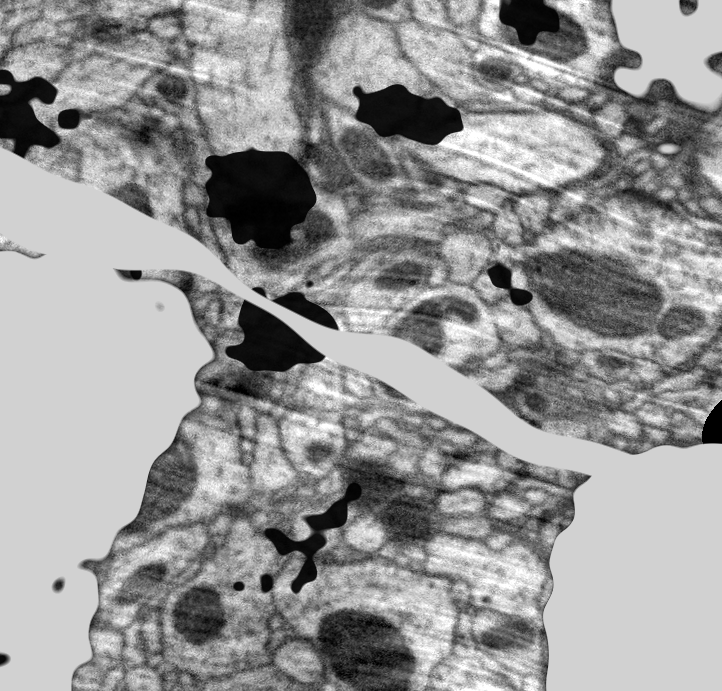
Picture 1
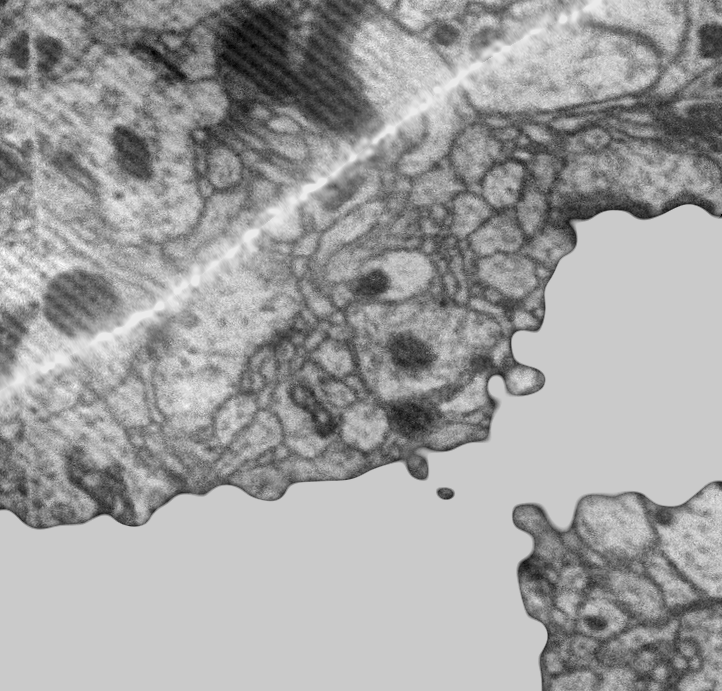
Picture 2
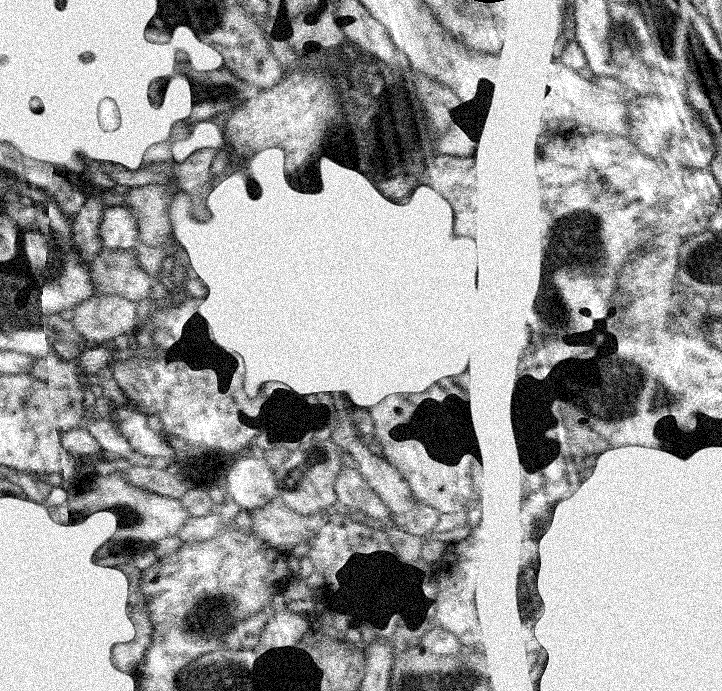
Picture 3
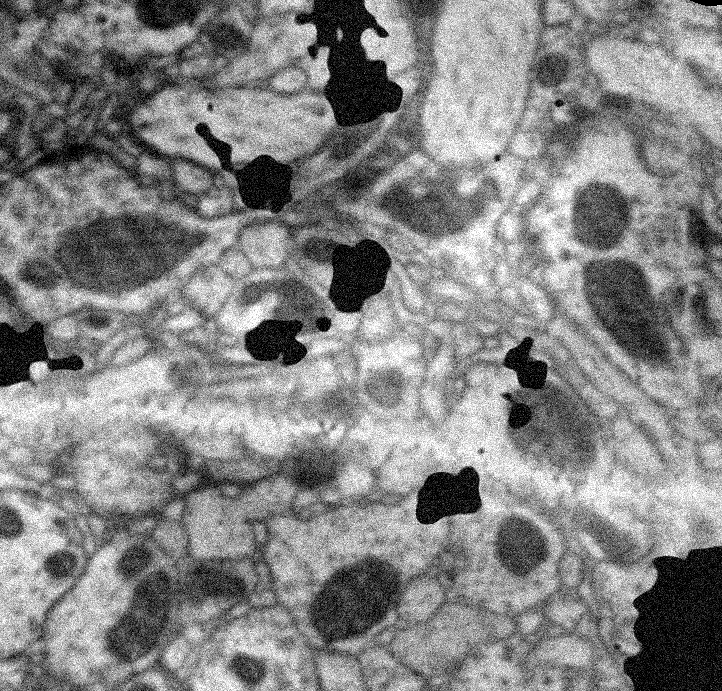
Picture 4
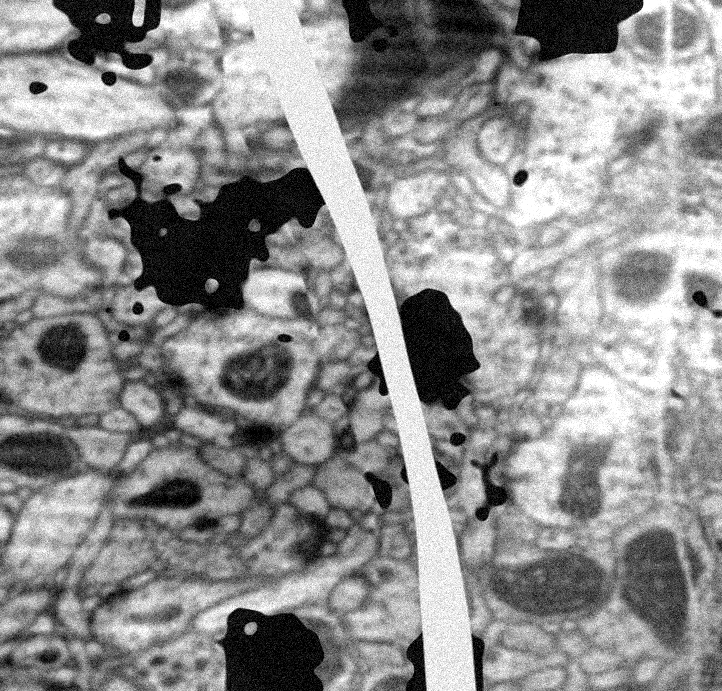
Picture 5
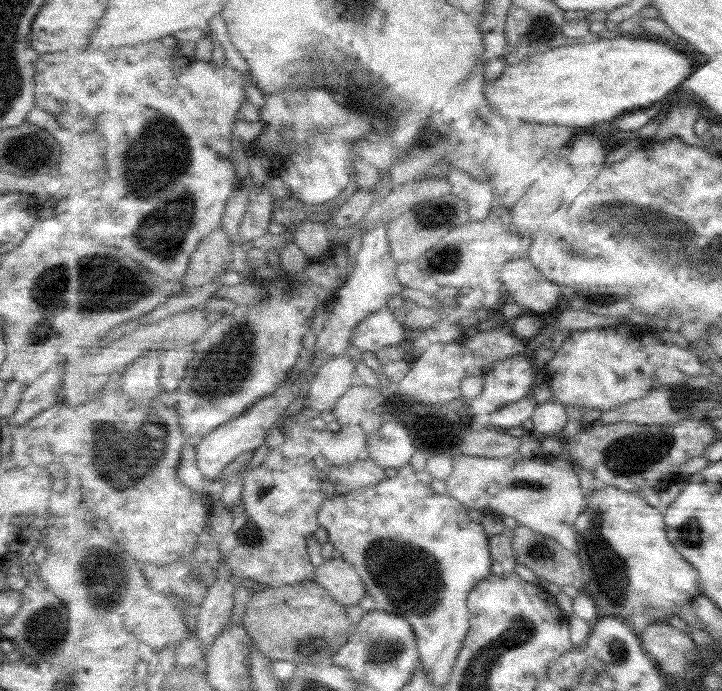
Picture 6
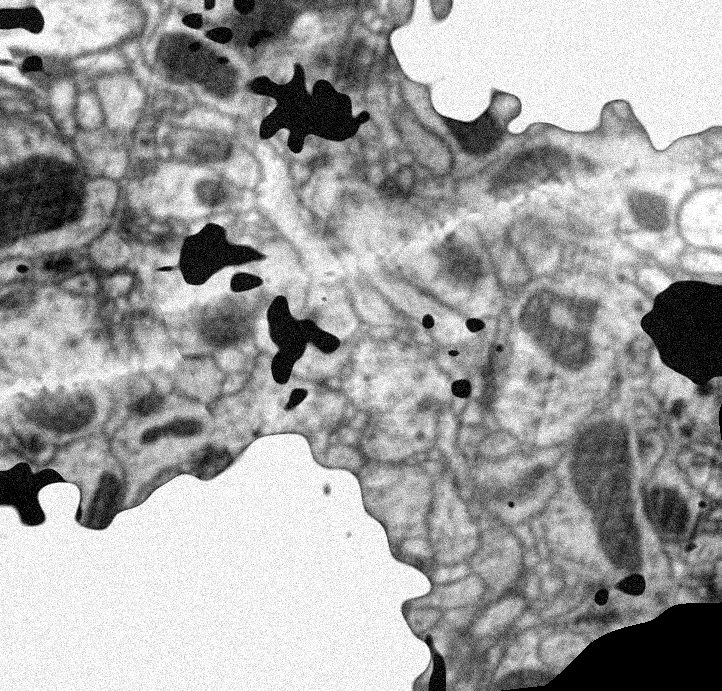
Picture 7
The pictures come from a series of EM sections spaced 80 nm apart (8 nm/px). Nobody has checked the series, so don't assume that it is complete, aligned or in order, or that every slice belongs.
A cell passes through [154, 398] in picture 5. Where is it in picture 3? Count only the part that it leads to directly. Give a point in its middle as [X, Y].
[104, 432]

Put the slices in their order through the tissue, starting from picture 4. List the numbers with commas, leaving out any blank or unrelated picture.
4, 1, 6, 7, 3, 2, 5

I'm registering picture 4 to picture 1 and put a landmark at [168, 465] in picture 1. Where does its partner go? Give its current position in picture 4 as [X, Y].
[535, 404]

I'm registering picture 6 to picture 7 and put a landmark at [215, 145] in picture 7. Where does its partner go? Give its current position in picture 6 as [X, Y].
[427, 216]

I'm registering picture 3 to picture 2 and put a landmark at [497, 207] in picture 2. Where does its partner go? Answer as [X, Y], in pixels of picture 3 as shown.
[117, 251]

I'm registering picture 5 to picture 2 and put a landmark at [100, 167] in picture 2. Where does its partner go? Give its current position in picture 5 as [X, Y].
[609, 145]

